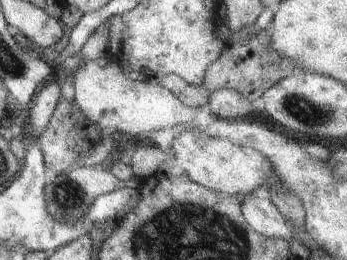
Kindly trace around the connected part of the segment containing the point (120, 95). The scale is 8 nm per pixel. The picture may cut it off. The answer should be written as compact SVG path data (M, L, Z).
M104 58L90 60L74 71L74 103L97 128L108 133L127 133L143 138L149 132L173 128L187 123L193 125L197 108L184 104L157 79L132 81L123 74L123 69Z

